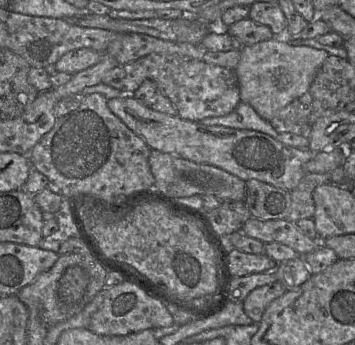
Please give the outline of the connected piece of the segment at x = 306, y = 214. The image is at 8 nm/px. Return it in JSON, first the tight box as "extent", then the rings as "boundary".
{"extent":[288,173,330,222],"boundary":[[[307,173],[298,186],[290,191],[291,207],[288,219],[296,222],[300,219],[313,218],[315,203],[312,197],[314,189],[330,182],[329,173]]]}

